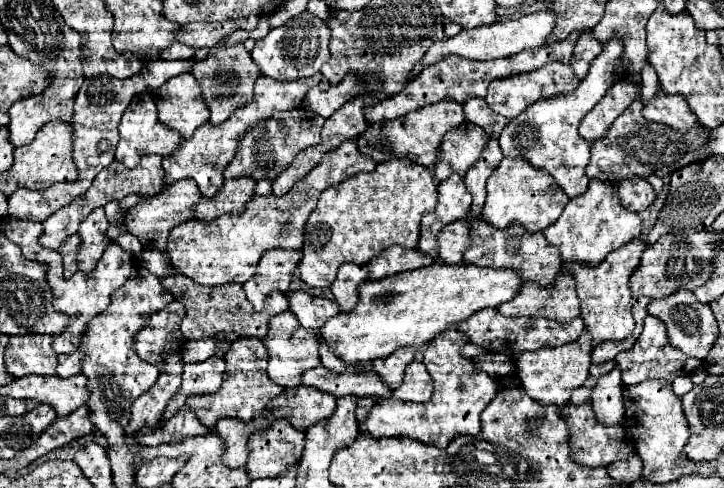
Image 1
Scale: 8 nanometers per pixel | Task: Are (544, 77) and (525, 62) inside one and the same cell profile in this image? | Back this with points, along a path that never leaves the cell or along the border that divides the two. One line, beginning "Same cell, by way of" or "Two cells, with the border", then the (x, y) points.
Two cells, with the border (485, 99), (486, 91), (493, 80), (532, 72), (551, 62), (570, 63)

